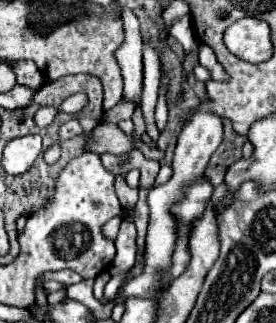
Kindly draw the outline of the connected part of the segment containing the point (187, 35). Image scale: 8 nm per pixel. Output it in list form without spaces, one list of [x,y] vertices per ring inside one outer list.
[[[190,16],[178,18],[178,20],[172,24],[172,28],[170,28],[170,36],[174,36],[174,38],[182,44],[184,54],[188,54],[188,52],[192,52],[192,50],[198,48],[198,40],[194,38],[194,30],[192,30],[192,20],[190,20]]]

